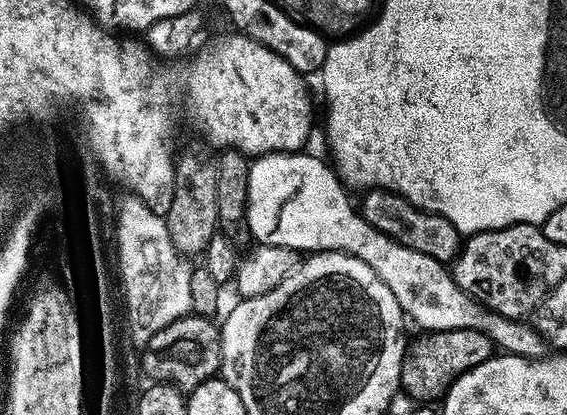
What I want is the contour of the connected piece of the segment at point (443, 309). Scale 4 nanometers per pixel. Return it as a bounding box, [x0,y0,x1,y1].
[247,151,549,358]

